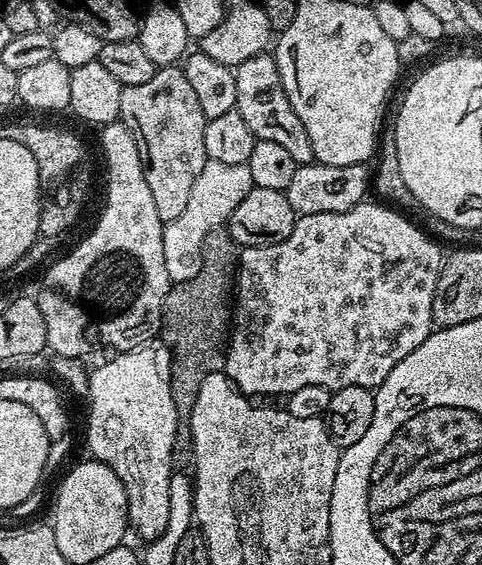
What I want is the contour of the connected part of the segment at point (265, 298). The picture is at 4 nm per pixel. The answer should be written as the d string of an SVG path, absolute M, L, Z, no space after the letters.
M364 201L357 204L353 209L349 209L345 213L313 213L312 215L301 215L296 218L293 225L293 233L289 233L289 237L285 237L285 241L277 241L277 245L261 245L260 247L245 247L239 252L239 274L235 277L235 294L233 296L233 322L231 325L231 338L227 344L227 361L225 364L225 374L244 395L248 397L256 397L255 395L291 395L294 391L303 391L306 387L324 387L327 393L340 391L346 387L370 387L372 389L379 387L381 381L385 381L385 377L389 377L389 373L393 373L393 365L397 365L397 361L401 361L405 357L409 357L409 353L413 353L413 349L417 349L417 345L421 345L421 341L425 341L431 336L433 324L431 317L433 315L433 289L437 289L437 277L439 270L443 267L445 258L444 252L439 252L439 247L434 238L423 230L418 222L410 223L408 216L404 212L390 206L384 205L382 202Z

